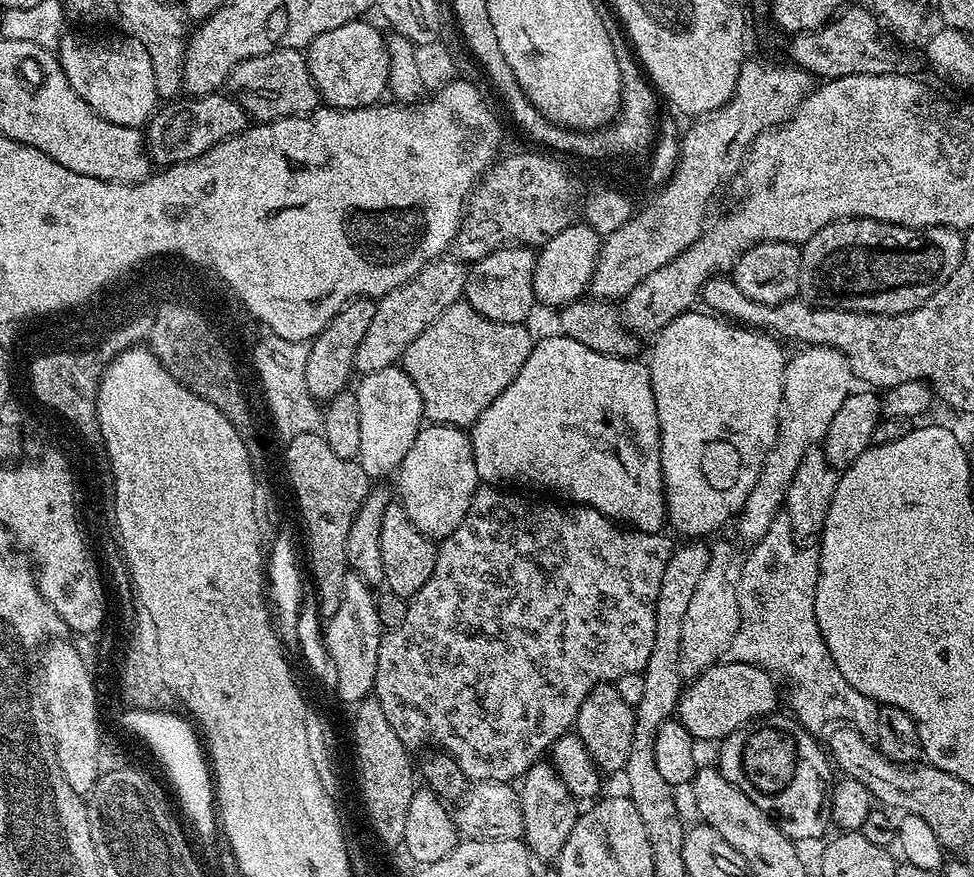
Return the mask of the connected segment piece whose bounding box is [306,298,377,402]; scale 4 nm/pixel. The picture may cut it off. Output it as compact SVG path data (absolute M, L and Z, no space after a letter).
M372 298L351 300L311 341L306 364L306 386L318 402L327 402L349 387L348 379L354 376L356 351L358 346L362 346L362 338L366 338L366 330L370 330L370 322L374 322L376 305L377 301Z

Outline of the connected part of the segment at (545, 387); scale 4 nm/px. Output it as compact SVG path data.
M555 334L555 335L556 335L556 336L548 336L548 337L546 337L546 338L545 338L545 340L540 340L540 339L537 339L537 340L536 340L536 341L535 341L535 343L533 343L533 345L532 345L532 349L531 349L531 350L530 350L530 354L529 354L529 355L528 355L528 357L527 357L527 358L526 358L526 362L525 362L525 363L524 363L524 365L523 365L523 366L522 366L522 370L518 370L518 374L517 374L517 375L516 375L516 377L515 377L515 378L514 378L514 382L510 382L510 386L506 386L506 390L502 390L502 394L498 394L498 398L494 398L494 402L490 402L490 406L489 406L489 407L488 407L488 409L487 409L487 410L486 410L486 411L485 411L485 412L484 412L484 413L482 413L482 415L481 415L481 416L479 416L479 417L478 417L478 419L477 419L477 420L476 420L476 422L475 422L475 424L473 424L473 425L472 425L472 427L471 427L471 429L470 429L470 435L471 435L471 437L472 437L472 449L473 449L473 450L474 450L474 466L475 466L475 467L476 467L476 469L477 469L477 470L478 470L478 474L479 474L479 475L480 475L480 478L481 478L481 481L483 481L483 483L484 483L484 484L485 484L485 485L488 485L488 486L500 486L500 485L503 485L503 483L502 483L502 482L503 482L503 480L529 480L529 482L530 482L530 483L532 483L532 484L537 484L537 486L538 486L538 487L540 487L540 488L557 488L557 490L558 490L558 491L560 491L560 492L565 492L565 494L566 494L566 495L568 495L568 496L569 496L569 498L570 498L570 499L569 499L569 501L572 501L572 502L575 502L575 503L577 503L577 504L583 504L583 505L585 505L585 506L587 506L587 507L589 507L589 508L593 508L593 509L594 509L594 510L598 510L598 511L599 511L599 512L601 512L601 514L602 514L602 515L604 515L604 516L609 516L609 517L610 517L610 518L611 518L611 520L615 520L615 521L617 521L617 522L619 522L619 523L620 523L620 524L621 524L621 525L624 525L624 526L627 526L627 527L628 527L628 528L629 528L629 529L632 529L632 530L635 530L635 531L638 531L638 532L660 532L660 531L661 531L661 529L663 529L663 527L665 527L665 524L666 524L666 509L665 509L665 507L664 507L664 475L663 475L663 474L662 474L662 462L661 462L661 461L660 461L660 423L659 423L659 422L658 422L658 410L657 410L657 409L656 409L656 403L655 403L655 402L654 402L654 390L653 390L653 389L652 389L652 376L651 376L651 375L650 375L650 373L649 373L649 372L648 372L648 364L647 364L647 363L644 363L644 362L642 362L642 364L639 364L639 362L638 362L638 361L639 361L639 359L636 359L636 358L621 358L621 357L618 357L618 356L607 356L607 355L606 355L606 354L598 354L598 353L597 353L597 352L595 352L595 351L594 351L594 350L590 350L590 349L589 349L589 348L587 348L587 347L586 347L586 346L582 346L582 342L574 342L574 338L570 338L570 337L569 337L569 336L566 336L566 335L563 335L563 334Z

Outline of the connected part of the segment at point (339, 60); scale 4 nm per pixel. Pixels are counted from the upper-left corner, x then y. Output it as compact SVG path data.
M359 18L352 21L346 22L342 26L337 26L332 30L328 30L324 34L319 34L314 38L312 44L308 45L306 48L306 55L308 58L308 69L310 74L314 78L316 83L316 88L320 92L320 99L329 108L371 108L379 103L381 103L382 97L380 95L385 95L388 92L388 75L390 74L390 64L391 57L388 56L388 42L385 33L380 33L378 29L372 24L367 24L367 19Z

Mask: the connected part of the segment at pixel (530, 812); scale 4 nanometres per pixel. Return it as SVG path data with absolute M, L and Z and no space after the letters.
M548 762L533 764L519 781L518 791L524 819L522 837L524 843L527 844L537 861L555 861L560 855L562 846L566 846L566 838L570 838L570 830L574 830L574 822L582 811L581 805L568 791L564 780L556 773L555 768Z

